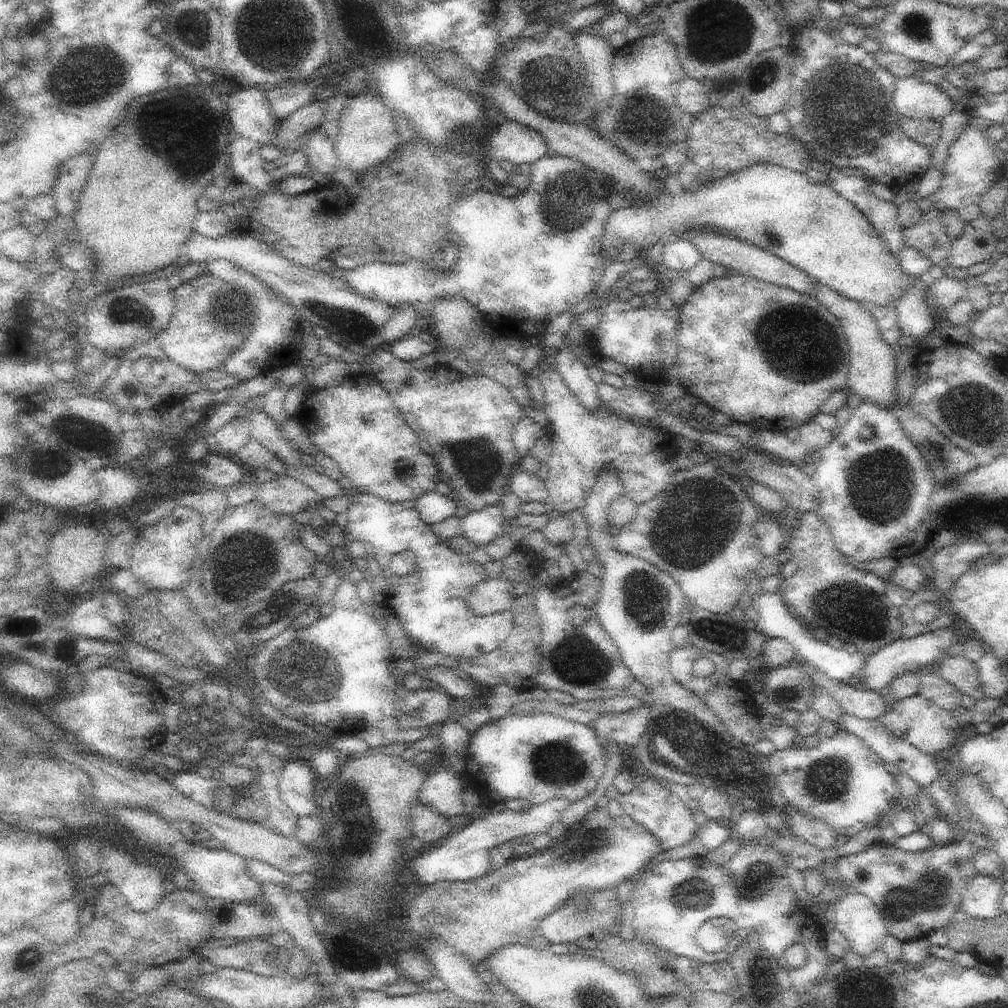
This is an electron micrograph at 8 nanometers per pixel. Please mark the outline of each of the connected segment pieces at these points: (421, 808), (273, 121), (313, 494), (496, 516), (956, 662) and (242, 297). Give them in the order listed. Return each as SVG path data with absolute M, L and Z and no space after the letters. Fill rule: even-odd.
M414 800L411 814L411 831L416 839L432 844L433 847L442 844L449 837L450 826L448 826L448 820L433 808L430 808L430 805Z
M244 85L225 100L233 136L250 138L261 146L271 142L274 129L280 122L270 108L266 88Z
M287 474L256 486L255 498L278 514L295 515L304 510L313 512L324 506L325 499L313 488Z
M501 504L490 505L479 511L465 512L462 515L462 536L474 546L486 546L506 530L506 520Z
M964 655L947 656L939 666L939 675L963 694L967 694L979 701L986 697L982 692L980 675L976 663Z
M210 271L190 281L182 281L175 288L175 301L174 316L157 338L174 362L198 375L220 369L253 329L255 308L252 302L240 287L217 279Z

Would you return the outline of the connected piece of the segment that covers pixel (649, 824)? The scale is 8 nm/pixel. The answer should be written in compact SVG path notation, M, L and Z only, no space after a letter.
M645 774L631 793L624 793L619 797L619 803L624 813L630 815L638 824L641 824L650 834L655 836L658 844L666 851L678 849L687 845L697 836L699 826L693 817L693 812L669 789L662 787L658 780Z

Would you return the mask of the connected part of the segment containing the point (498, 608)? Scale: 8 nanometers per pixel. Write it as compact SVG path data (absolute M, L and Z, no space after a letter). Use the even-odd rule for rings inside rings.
M484 577L466 598L467 609L477 617L508 611L516 598L512 590L509 580Z

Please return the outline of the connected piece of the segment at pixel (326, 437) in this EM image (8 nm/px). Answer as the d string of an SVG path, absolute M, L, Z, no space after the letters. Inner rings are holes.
M350 374L341 385L322 390L310 389L296 420L302 424L316 448L338 464L343 474L339 483L343 486L343 494L350 500L357 494L370 493L393 503L412 502L435 490L443 475L434 457L423 440L408 427L405 414L398 410L375 374Z

